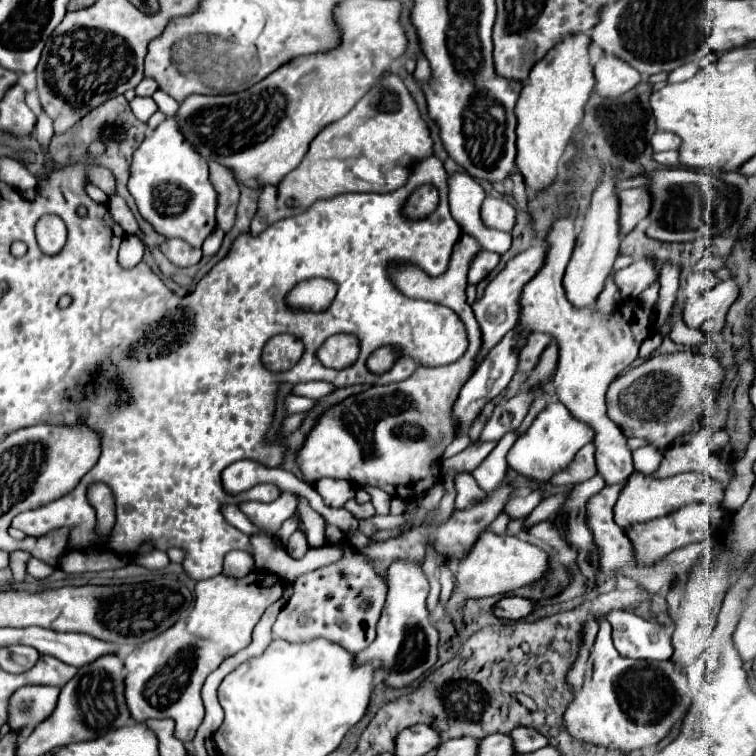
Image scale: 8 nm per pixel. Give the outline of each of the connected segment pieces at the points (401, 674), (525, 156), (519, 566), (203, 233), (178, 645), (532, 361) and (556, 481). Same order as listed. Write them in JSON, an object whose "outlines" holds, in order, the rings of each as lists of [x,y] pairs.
{"outlines":[[[[393,560],[387,568],[387,602],[377,624],[375,642],[359,652],[357,662],[377,662],[383,666],[383,680],[389,686],[407,686],[427,674],[437,662],[437,630],[429,624],[427,594],[429,582],[417,562]]],[[[583,34],[563,40],[563,44],[551,48],[551,52],[547,52],[547,56],[531,70],[517,100],[517,168],[529,194],[543,192],[557,180],[561,156],[569,144],[569,138],[573,136],[575,126],[583,118],[583,106],[595,84],[587,54],[589,42],[591,38]]],[[[483,532],[469,552],[455,562],[455,582],[465,598],[485,598],[485,596],[503,596],[525,584],[539,580],[547,572],[547,554],[537,546],[531,546],[517,536]]],[[[167,118],[163,124],[159,124],[159,128],[153,130],[151,136],[147,136],[147,138],[143,140],[143,144],[133,152],[133,162],[131,162],[131,174],[129,174],[129,184],[127,184],[127,188],[129,188],[131,196],[135,198],[135,204],[137,204],[139,214],[153,226],[153,230],[155,230],[157,234],[161,234],[161,236],[165,236],[165,238],[181,238],[181,240],[185,240],[187,244],[191,244],[193,248],[201,248],[203,240],[205,240],[205,238],[213,232],[213,228],[215,228],[215,190],[211,188],[211,182],[209,182],[209,166],[207,166],[207,160],[203,160],[203,158],[191,148],[191,144],[187,144],[187,142],[179,136],[179,130],[175,128],[175,118]]],[[[251,572],[245,578],[233,578],[225,574],[217,574],[207,580],[199,580],[195,584],[195,604],[193,610],[173,624],[169,630],[165,630],[161,636],[155,636],[147,640],[143,646],[139,646],[135,652],[131,652],[125,658],[127,668],[127,706],[131,708],[131,716],[137,722],[145,722],[147,718],[173,718],[175,720],[175,732],[179,740],[191,742],[201,720],[205,714],[203,700],[201,700],[201,688],[205,678],[229,656],[237,654],[251,642],[251,632],[255,624],[259,622],[261,614],[283,596],[285,580],[279,574],[271,572]]],[[[533,332],[533,334],[527,338],[525,346],[519,350],[519,362],[517,362],[517,370],[519,370],[523,376],[527,376],[527,374],[535,368],[541,352],[545,350],[545,346],[547,346],[549,342],[551,342],[551,336],[549,336],[549,334],[543,334],[543,332]]],[[[585,444],[567,468],[563,468],[551,476],[549,484],[551,486],[571,486],[571,484],[579,484],[579,482],[595,476],[597,472],[595,472],[593,454],[595,454],[595,446]]]]}

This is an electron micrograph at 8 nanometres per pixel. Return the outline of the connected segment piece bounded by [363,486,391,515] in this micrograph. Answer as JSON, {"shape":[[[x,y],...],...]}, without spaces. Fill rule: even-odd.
{"shape":[[[363,486],[363,489],[370,495],[376,513],[379,515],[388,515],[390,512],[390,495],[386,492],[382,492],[383,490],[372,486]]]}

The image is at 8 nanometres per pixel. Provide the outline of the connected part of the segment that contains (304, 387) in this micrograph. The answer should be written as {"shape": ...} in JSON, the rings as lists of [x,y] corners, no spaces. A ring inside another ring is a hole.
{"shape":[[[309,382],[309,384],[297,384],[293,386],[293,394],[299,394],[299,396],[307,396],[307,398],[321,398],[329,392],[333,392],[335,386],[333,384],[327,384],[327,382]]]}

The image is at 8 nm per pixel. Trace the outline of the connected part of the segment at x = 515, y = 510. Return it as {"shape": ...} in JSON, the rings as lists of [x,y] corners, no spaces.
{"shape":[[[537,490],[527,494],[525,497],[515,495],[509,500],[504,511],[511,520],[527,518],[539,502],[541,502],[541,492],[537,492]]]}

